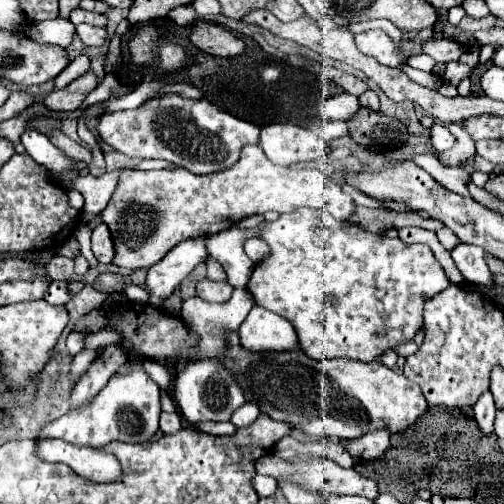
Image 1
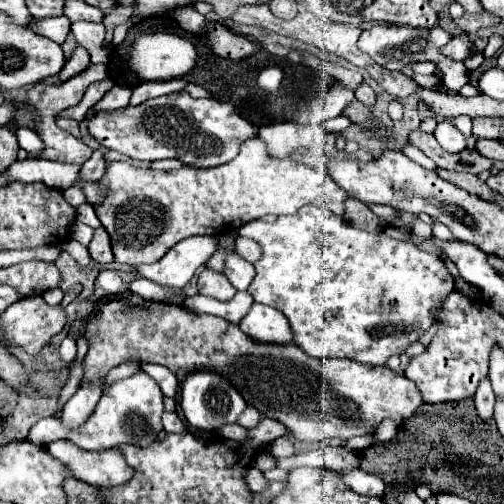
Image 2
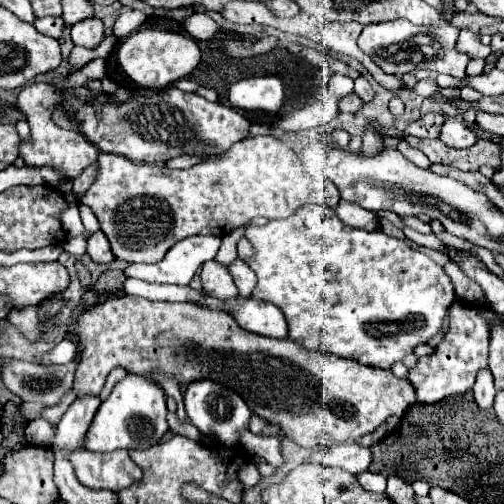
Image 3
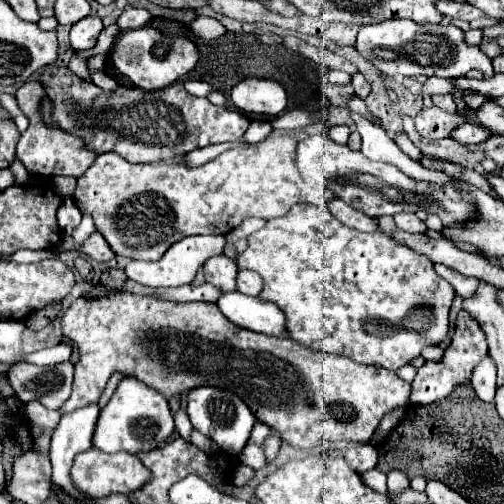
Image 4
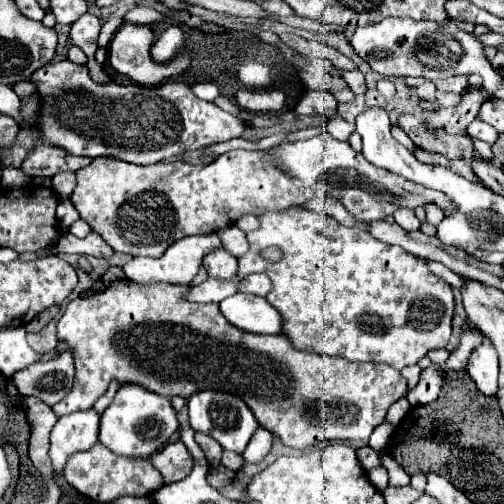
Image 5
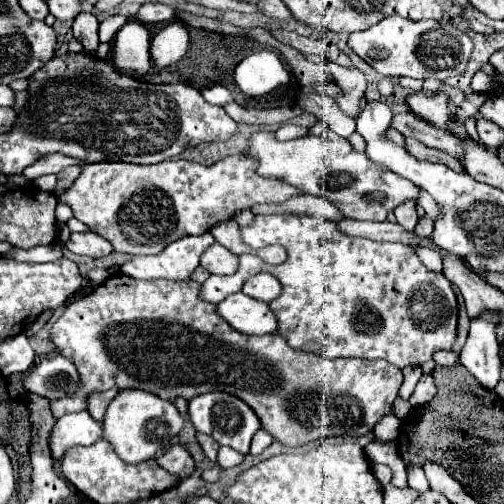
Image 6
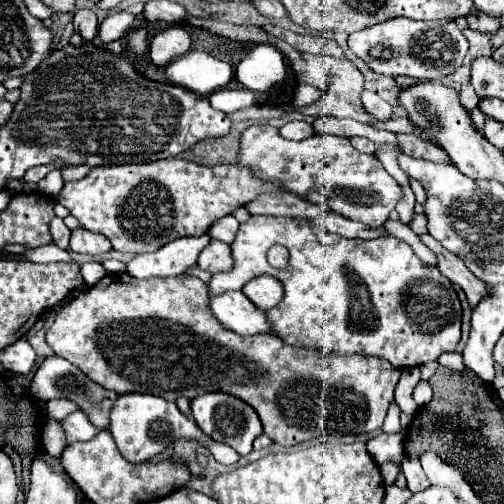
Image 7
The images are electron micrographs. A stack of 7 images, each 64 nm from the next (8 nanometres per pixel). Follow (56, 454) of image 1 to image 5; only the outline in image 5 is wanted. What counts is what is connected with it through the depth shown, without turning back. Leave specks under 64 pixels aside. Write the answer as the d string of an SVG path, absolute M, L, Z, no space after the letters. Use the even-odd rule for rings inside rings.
M94 444L90 450L76 452L66 464L64 478L80 494L96 502L112 502L120 496L146 496L162 486L162 476L144 458L128 458L108 452L102 444Z

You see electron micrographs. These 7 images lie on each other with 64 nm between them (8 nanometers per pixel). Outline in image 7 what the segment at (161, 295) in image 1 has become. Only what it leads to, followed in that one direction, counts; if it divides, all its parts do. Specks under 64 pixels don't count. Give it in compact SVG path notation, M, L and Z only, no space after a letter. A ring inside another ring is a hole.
M204 234L200 238L178 238L162 246L152 254L134 256L126 264L126 272L138 280L146 280L152 276L182 276L188 268L192 268L198 260L198 254L206 248L210 236Z

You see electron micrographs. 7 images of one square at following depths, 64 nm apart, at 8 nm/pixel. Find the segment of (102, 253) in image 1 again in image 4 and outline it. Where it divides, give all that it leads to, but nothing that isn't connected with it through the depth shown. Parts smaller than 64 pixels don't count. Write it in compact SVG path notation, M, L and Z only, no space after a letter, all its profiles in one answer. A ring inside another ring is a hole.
M94 232L80 248L80 252L84 252L86 256L90 256L96 262L108 262L114 258L114 252L110 250L108 242L104 240L104 236L100 232Z

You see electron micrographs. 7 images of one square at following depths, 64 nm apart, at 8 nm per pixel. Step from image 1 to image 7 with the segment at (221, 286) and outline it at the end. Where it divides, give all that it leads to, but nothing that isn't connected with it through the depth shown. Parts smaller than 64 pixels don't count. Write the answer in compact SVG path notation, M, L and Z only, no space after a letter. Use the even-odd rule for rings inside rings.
M212 240L200 254L198 258L198 266L202 270L208 270L210 274L218 274L218 272L228 272L234 266L232 260L232 252L230 246L220 242L220 240Z

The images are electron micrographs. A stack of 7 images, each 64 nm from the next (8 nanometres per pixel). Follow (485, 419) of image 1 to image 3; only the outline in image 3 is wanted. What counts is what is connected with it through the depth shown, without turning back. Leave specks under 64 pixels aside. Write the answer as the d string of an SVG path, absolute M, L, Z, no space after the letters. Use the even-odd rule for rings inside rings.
M488 368L480 370L480 374L476 376L476 384L474 384L474 400L478 404L480 410L490 410L492 402L494 402L494 384L492 384L492 372Z

